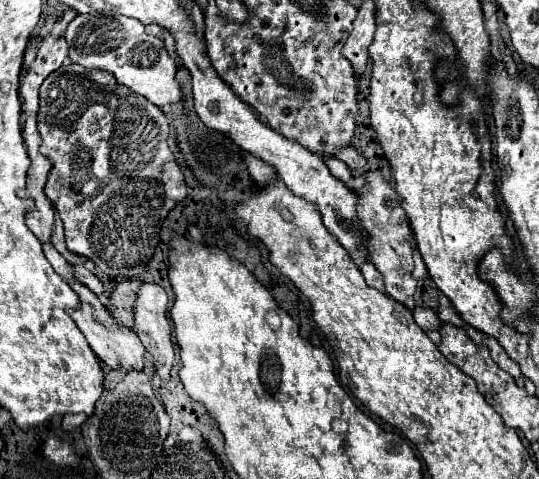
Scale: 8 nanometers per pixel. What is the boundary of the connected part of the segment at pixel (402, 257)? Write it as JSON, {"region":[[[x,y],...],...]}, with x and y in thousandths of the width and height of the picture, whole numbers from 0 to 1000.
{"region":[[[679,359],[675,372],[679,372],[675,397],[668,397],[668,392],[660,397],[660,405],[668,413],[664,451],[686,493],[690,551],[712,572],[716,610],[731,626],[738,626],[746,635],[761,635],[764,614],[772,605],[772,580],[764,576],[764,564],[768,564],[764,526],[768,522],[761,514],[761,472],[757,472],[757,455],[742,430],[742,409],[735,405],[731,388],[705,359]]]}

